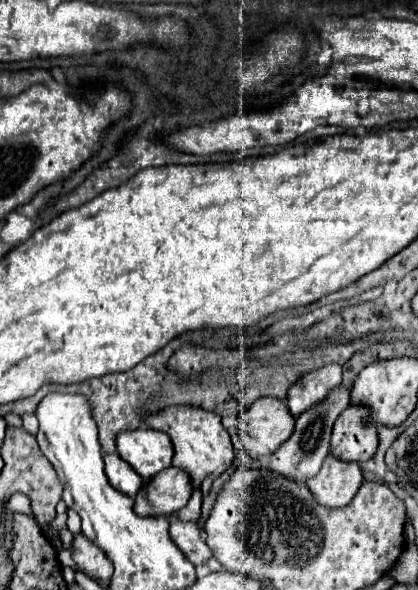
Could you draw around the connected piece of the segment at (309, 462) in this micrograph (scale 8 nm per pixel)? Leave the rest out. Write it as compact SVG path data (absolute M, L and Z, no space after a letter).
M340 384L338 388L334 388L330 392L330 396L326 396L324 402L308 408L308 412L300 414L296 418L296 428L294 428L294 434L288 438L288 442L284 442L274 454L272 454L272 462L270 462L270 470L282 474L282 476L288 476L296 482L304 482L312 476L318 474L328 450L330 450L330 434L332 434L332 426L334 426L334 420L338 418L338 414L342 410L346 410L350 406L350 390Z

